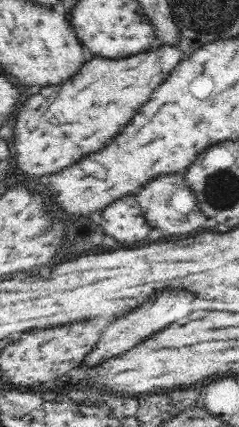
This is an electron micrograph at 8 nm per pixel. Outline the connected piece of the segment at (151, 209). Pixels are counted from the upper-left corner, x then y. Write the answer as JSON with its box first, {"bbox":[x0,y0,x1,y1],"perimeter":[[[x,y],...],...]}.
{"bbox":[136,174,206,238],"perimeter":[[[168,174],[168,176],[156,178],[145,188],[146,190],[143,189],[136,194],[137,201],[140,203],[140,210],[148,225],[156,232],[156,238],[160,238],[160,234],[182,236],[204,228],[206,216],[198,208],[196,195],[188,188],[182,174]]]}

